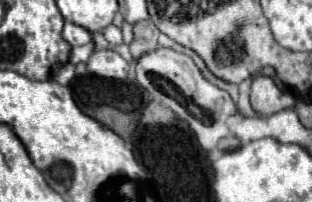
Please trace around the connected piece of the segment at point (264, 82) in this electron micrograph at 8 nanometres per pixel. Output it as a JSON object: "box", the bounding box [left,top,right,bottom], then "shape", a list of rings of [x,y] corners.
{"box":[251,76,295,116],"shape":[[[257,76],[251,84],[251,104],[253,108],[263,114],[271,116],[279,110],[295,106],[295,100],[289,92],[283,92],[273,78],[269,76]]]}

